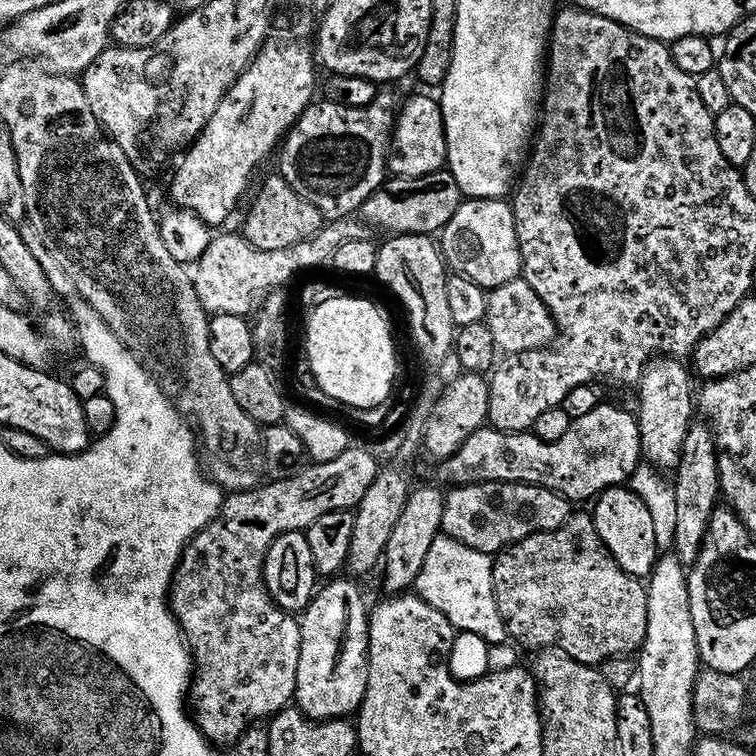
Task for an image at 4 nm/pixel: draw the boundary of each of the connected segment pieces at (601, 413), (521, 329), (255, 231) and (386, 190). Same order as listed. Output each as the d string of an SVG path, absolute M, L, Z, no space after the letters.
M604 404L594 406L584 417L573 419L570 430L558 438L558 442L547 444L539 440L531 431L500 432L498 429L485 426L477 430L463 446L448 460L443 461L444 476L449 485L466 484L531 484L538 488L549 488L569 501L588 500L599 497L601 492L623 485L642 464L640 451L640 422L635 415L623 412L620 408L611 408Z
M523 278L511 280L491 289L487 293L482 316L492 335L493 344L504 354L533 352L539 348L549 347L558 335L555 319Z
M273 174L260 188L248 217L244 220L242 236L251 248L259 252L273 252L286 250L290 246L298 246L298 242L310 240L318 235L326 223L325 213L319 212L314 205L306 202L291 186L284 181L284 177Z
M446 170L428 172L422 178L413 180L392 178L365 202L362 220L365 225L373 229L376 227L388 232L384 234L432 236L439 233L440 229L448 224L450 218L454 218L461 203L460 188Z

